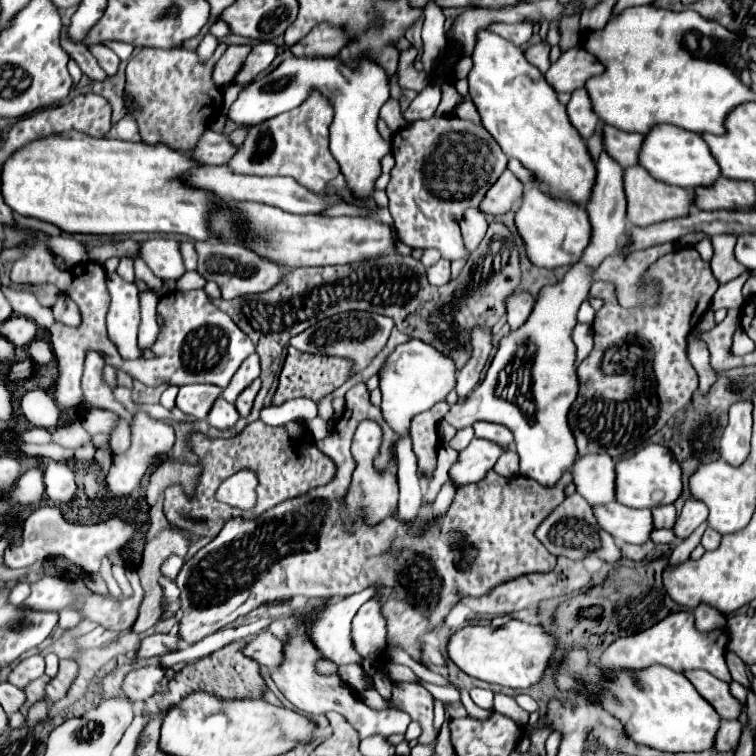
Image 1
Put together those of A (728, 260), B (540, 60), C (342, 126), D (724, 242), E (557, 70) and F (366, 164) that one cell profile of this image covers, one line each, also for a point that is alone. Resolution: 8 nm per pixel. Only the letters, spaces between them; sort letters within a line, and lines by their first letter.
A D
B
C F
E

